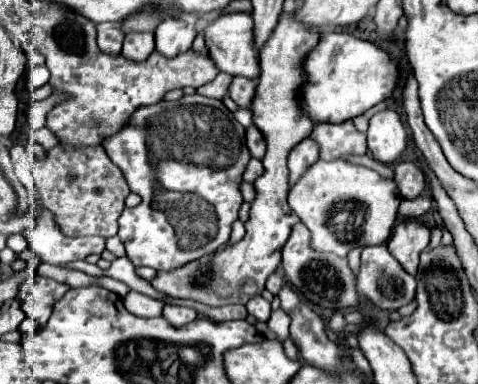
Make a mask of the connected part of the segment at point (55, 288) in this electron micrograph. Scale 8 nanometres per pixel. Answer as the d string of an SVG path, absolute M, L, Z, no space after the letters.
M35 273L21 283L17 299L21 301L25 315L31 317L37 323L37 327L43 327L51 315L55 301L61 299L69 289L71 287L65 283L57 283Z

